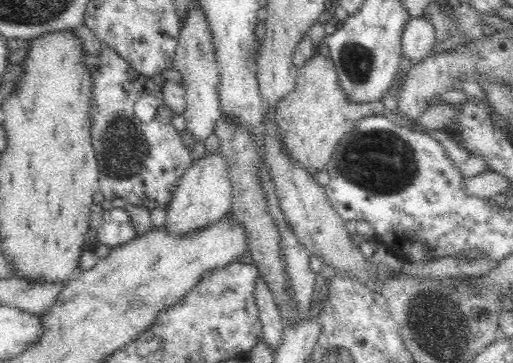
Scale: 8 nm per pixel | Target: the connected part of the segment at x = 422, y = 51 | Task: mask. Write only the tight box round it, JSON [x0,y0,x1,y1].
[402,16,437,63]

